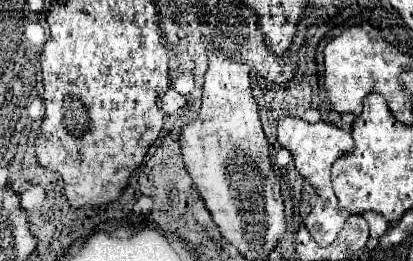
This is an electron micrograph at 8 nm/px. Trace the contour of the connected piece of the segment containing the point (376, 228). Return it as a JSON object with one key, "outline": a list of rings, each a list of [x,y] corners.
{"outline":[[[366,212],[366,214],[362,214],[362,218],[370,224],[370,236],[372,238],[380,238],[388,230],[384,216],[378,214],[378,212]]]}

